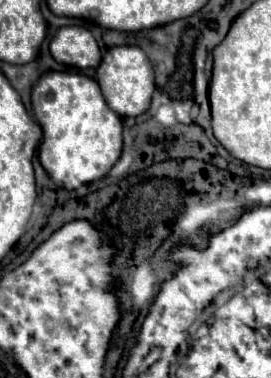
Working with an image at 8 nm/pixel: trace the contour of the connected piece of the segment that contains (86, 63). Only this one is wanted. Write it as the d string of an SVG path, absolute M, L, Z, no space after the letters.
M63 26L51 40L51 54L59 64L73 68L97 68L101 62L93 34L83 26Z

